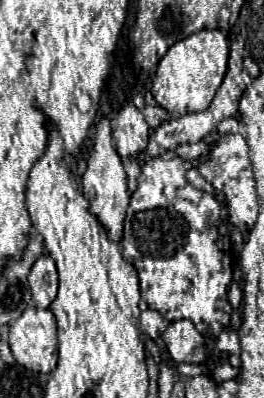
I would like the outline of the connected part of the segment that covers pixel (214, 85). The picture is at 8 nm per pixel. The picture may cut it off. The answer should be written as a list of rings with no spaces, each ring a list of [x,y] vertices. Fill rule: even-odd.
[[[201,30],[185,40],[175,42],[167,54],[161,58],[155,80],[153,80],[153,96],[159,106],[163,106],[171,116],[183,116],[187,112],[205,110],[215,90],[219,88],[221,80],[227,72],[227,58],[229,58],[229,44],[223,30]]]

